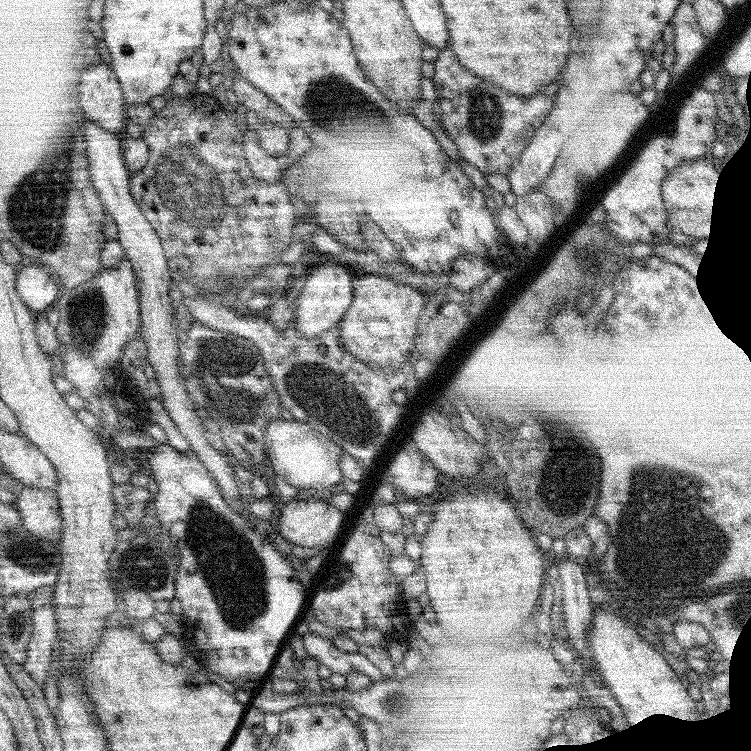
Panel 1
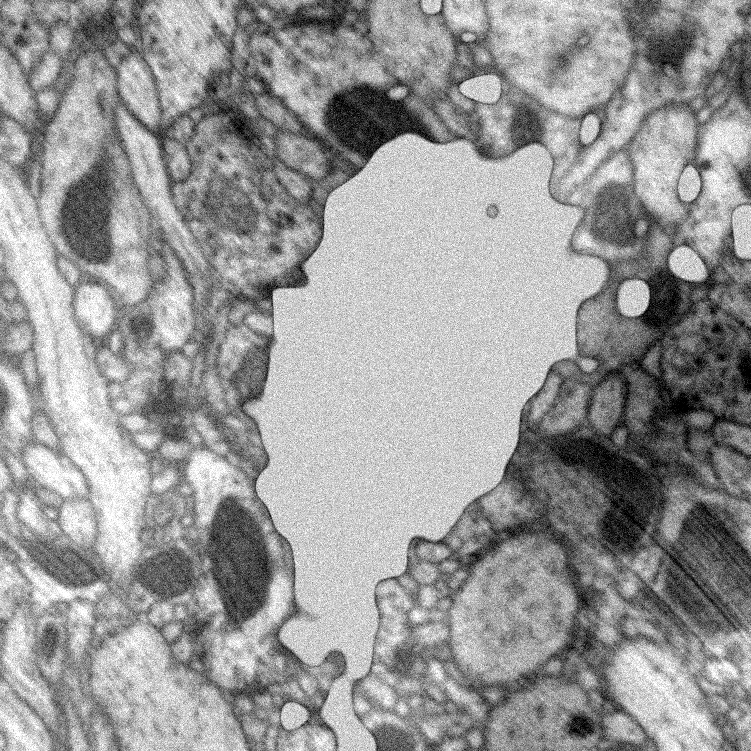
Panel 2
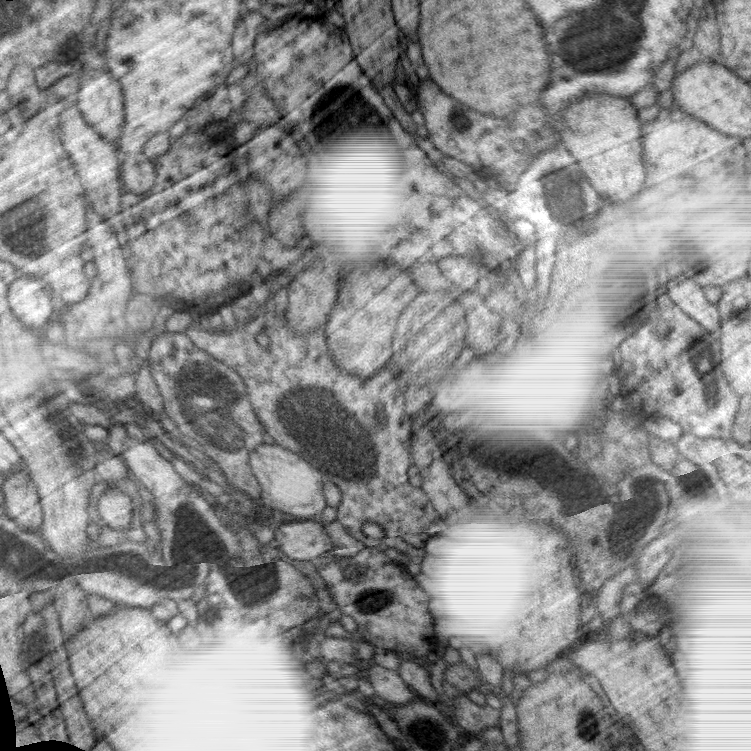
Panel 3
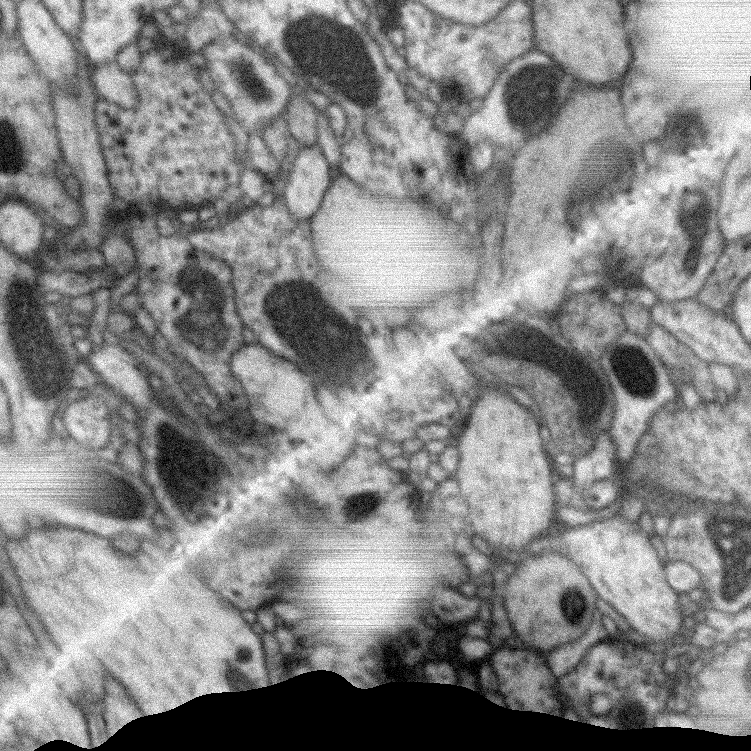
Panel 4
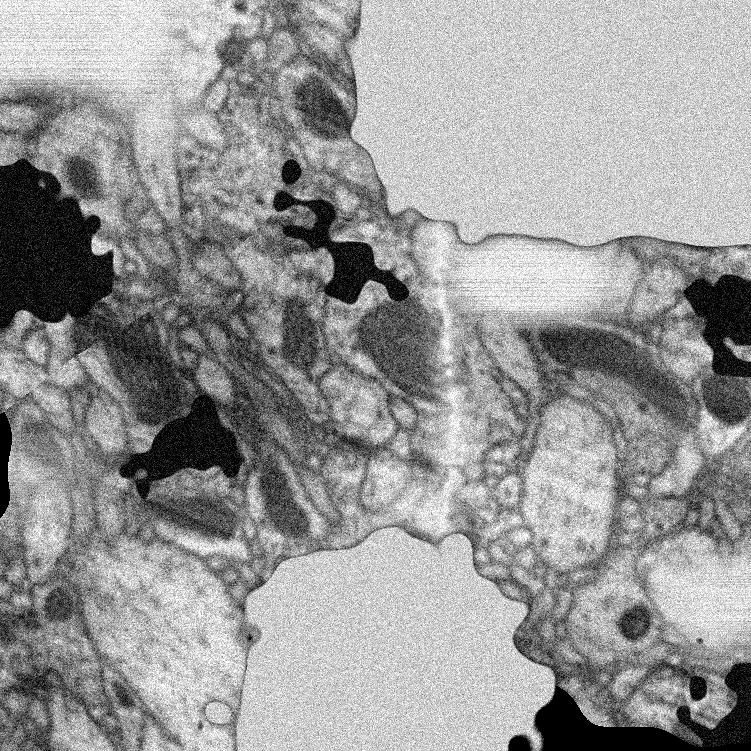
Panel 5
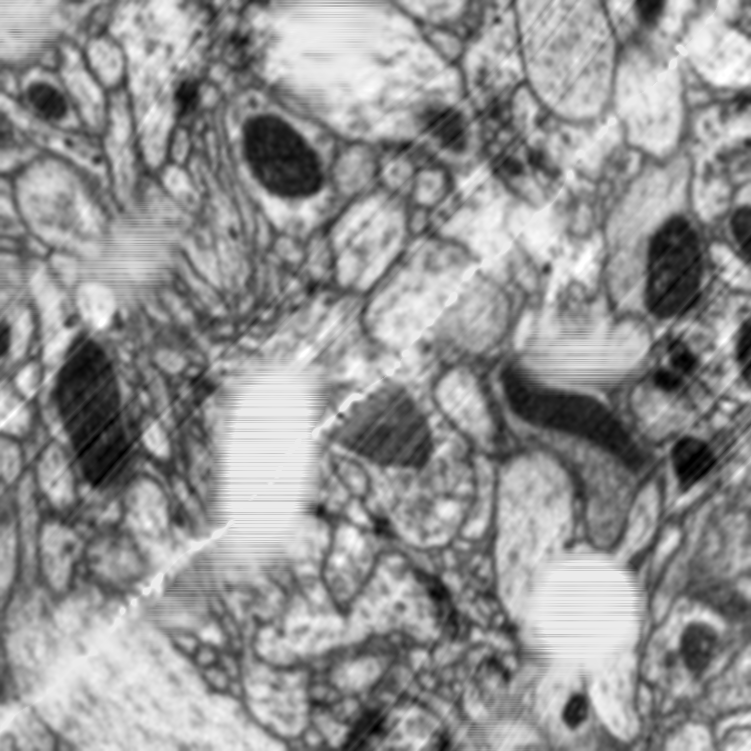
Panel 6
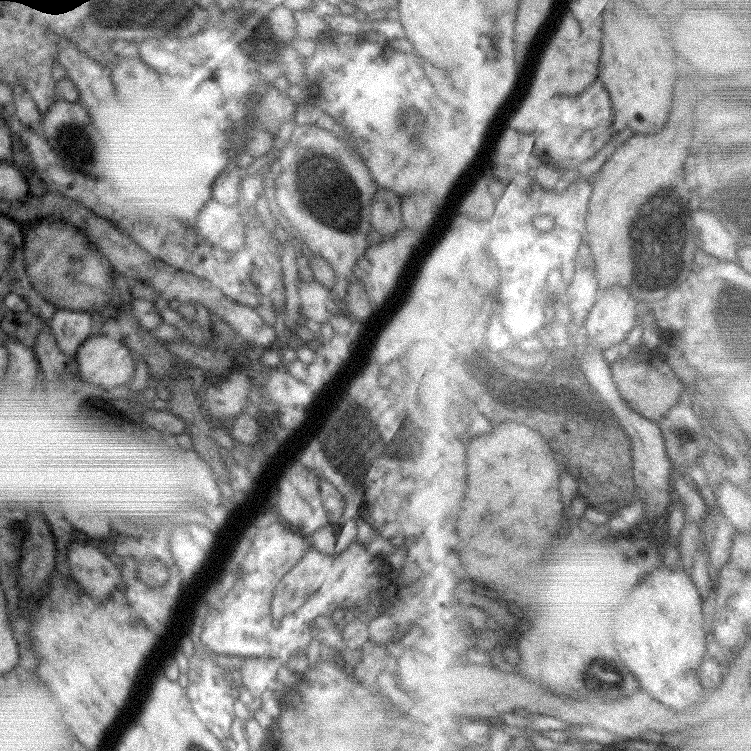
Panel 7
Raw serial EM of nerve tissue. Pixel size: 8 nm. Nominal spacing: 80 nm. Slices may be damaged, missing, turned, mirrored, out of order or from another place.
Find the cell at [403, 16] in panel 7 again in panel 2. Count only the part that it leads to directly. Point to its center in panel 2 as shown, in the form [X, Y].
[402, 17]

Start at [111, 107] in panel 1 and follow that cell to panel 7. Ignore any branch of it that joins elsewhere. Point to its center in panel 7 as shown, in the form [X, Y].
[137, 85]

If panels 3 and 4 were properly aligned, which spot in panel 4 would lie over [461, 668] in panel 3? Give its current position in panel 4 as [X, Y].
[446, 560]

